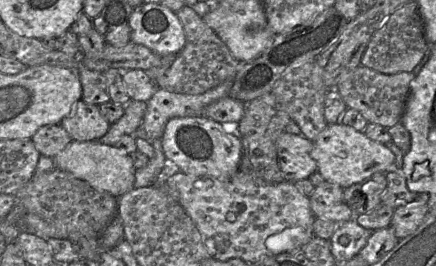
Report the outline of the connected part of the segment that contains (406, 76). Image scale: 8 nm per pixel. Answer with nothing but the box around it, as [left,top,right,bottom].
[336,65,415,128]

